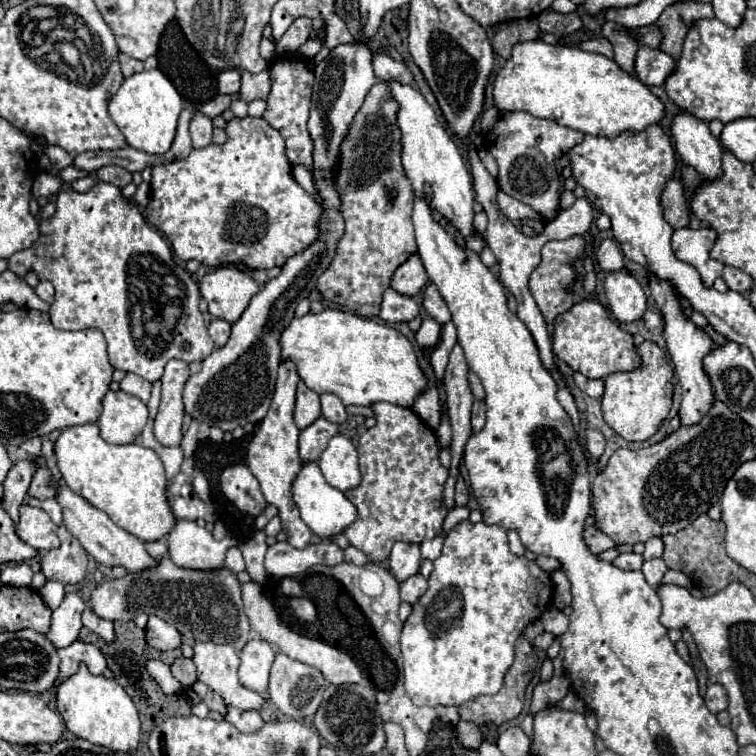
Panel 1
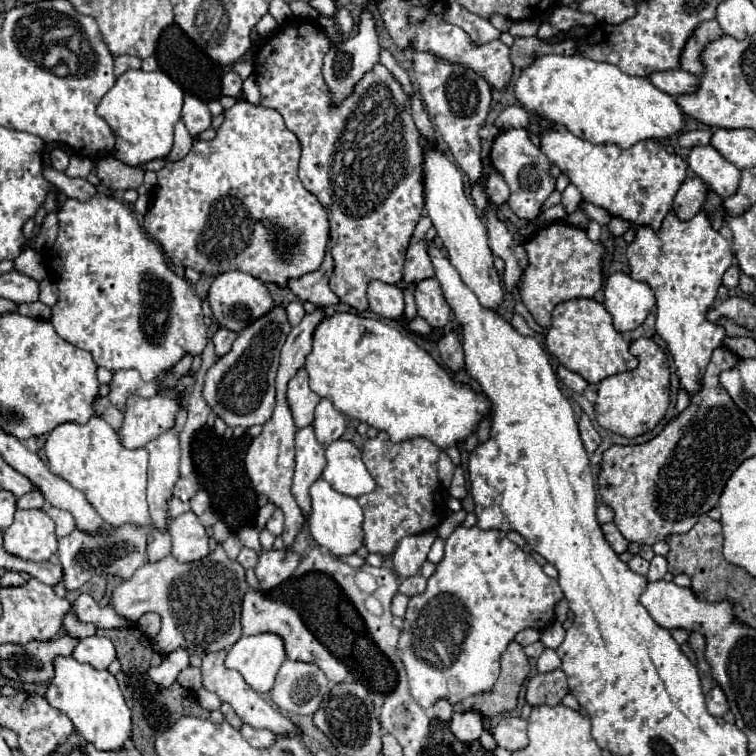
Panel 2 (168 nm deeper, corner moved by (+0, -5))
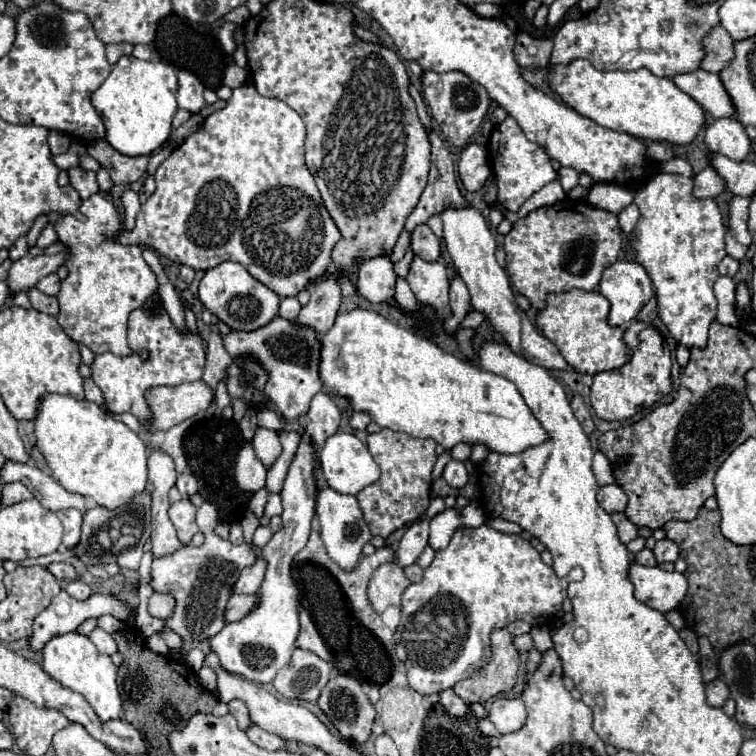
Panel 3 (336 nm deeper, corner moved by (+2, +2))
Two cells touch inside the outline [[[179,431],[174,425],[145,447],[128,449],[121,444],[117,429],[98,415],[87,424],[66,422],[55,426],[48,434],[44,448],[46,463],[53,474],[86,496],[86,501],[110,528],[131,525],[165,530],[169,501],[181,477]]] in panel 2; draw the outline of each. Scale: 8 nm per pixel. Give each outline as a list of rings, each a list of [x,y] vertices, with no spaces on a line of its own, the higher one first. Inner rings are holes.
[[[98,415],[87,424],[66,422],[55,426],[45,444],[50,471],[80,490],[106,525],[110,528],[125,525],[152,527],[147,502],[149,454],[145,447],[126,448],[120,442],[117,429]]]
[[[176,425],[165,433],[150,440],[145,446],[149,454],[147,466],[147,502],[152,527],[165,530],[169,501],[173,497],[173,488],[180,479],[179,465],[181,449],[179,431]]]

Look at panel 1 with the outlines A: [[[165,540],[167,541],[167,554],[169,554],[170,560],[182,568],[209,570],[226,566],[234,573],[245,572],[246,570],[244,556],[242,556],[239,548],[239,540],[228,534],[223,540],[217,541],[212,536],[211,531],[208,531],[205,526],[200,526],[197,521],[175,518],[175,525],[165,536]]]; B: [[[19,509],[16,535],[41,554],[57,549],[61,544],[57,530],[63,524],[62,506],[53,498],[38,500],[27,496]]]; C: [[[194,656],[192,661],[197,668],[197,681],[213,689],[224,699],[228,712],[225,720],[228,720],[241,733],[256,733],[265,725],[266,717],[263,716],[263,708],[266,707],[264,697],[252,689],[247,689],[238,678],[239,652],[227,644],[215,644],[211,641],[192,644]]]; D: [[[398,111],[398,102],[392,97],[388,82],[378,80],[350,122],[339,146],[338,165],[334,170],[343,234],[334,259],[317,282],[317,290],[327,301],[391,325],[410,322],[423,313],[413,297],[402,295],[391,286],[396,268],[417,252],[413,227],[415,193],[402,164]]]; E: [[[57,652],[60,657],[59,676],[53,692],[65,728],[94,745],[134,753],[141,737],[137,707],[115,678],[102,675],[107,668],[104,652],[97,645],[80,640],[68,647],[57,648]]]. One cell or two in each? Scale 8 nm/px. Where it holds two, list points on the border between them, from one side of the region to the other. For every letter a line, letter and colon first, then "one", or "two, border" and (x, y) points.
A: two, border (238, 546), (230, 546), (225, 551), (224, 565)
B: two, border (26, 500), (30, 505), (41, 508), (59, 527)
C: two, border (228, 706), (231, 705), (242, 710), (252, 709), (261, 712)
D: two, border (391, 286), (381, 295), (378, 318)
E: two, border (101, 675), (91, 672), (82, 662), (73, 673), (65, 677), (56, 686)

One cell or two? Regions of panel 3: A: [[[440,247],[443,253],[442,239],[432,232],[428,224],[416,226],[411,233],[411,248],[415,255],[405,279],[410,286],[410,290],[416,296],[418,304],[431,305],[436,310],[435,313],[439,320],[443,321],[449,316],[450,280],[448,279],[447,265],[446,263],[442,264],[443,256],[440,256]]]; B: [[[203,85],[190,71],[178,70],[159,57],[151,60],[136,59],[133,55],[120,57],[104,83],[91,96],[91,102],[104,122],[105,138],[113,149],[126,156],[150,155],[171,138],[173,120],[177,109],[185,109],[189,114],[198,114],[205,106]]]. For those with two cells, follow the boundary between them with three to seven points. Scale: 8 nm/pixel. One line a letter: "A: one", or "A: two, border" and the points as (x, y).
A: two, border (415, 254), (426, 260), (441, 259)
B: two, border (179, 70), (176, 74), (177, 91), (175, 95), (178, 108)

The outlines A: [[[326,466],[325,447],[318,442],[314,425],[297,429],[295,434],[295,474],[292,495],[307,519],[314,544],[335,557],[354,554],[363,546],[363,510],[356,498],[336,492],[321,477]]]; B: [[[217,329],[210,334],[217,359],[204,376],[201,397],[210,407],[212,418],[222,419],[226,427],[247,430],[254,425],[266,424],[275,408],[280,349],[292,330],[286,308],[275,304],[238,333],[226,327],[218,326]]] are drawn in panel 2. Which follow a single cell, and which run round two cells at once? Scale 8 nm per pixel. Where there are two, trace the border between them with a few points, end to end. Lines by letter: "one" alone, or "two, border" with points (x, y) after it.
A: two, border (321, 477), (308, 488), (310, 509), (307, 517)
B: two, border (237, 333), (227, 352), (217, 357)

